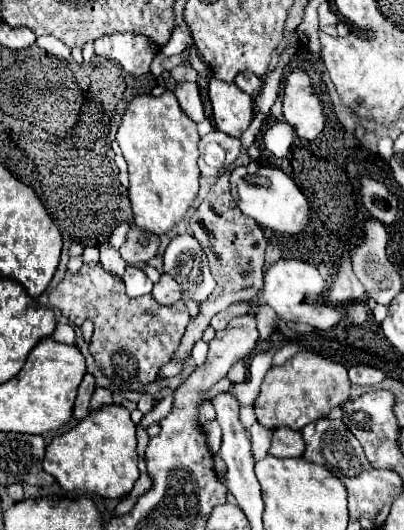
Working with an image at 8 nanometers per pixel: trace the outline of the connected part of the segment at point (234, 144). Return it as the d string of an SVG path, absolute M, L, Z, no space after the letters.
M213 129L211 133L207 133L205 137L201 137L201 147L205 145L205 143L209 143L209 141L217 141L225 151L227 151L227 159L225 161L229 161L229 163L233 163L237 157L239 157L239 153L241 153L241 139L235 139L235 137L229 137L227 133L221 133L221 131L217 131L217 129Z

